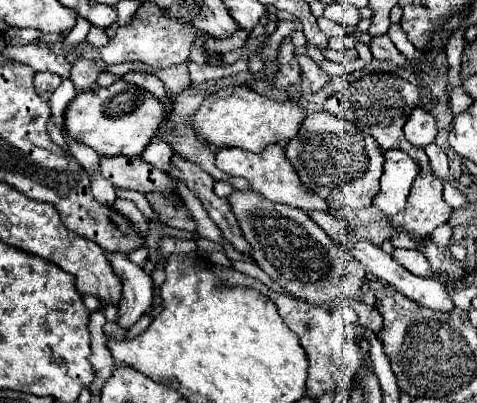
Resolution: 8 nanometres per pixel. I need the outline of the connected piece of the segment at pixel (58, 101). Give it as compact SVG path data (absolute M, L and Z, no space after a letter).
M63 79L59 85L59 89L53 93L53 97L49 99L49 107L51 107L51 115L55 117L55 123L63 129L63 113L65 113L65 107L69 105L69 101L75 97L75 87L69 79Z

